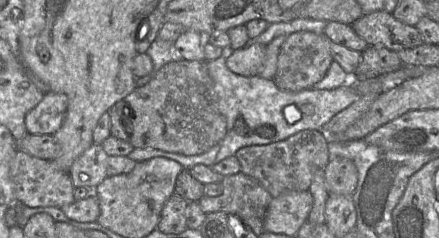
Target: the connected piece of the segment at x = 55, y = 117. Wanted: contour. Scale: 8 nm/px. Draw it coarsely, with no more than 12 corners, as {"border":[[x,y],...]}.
{"border":[[48,91],[25,117],[28,134],[54,135],[68,109]]}

